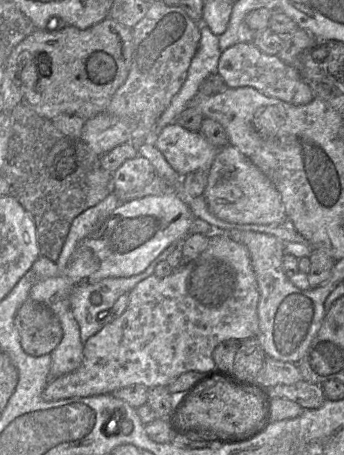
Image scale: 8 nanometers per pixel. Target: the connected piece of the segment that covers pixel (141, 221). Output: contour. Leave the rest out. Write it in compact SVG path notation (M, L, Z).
M175 191L122 202L94 233L82 239L69 258L69 265L56 277L38 280L29 298L49 308L59 319L63 338L51 353L49 382L76 370L83 360L84 343L73 315L71 294L78 283L96 283L110 277L131 277L143 272L171 243L189 233L194 216Z

